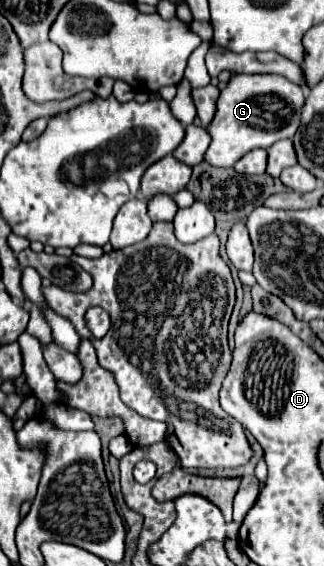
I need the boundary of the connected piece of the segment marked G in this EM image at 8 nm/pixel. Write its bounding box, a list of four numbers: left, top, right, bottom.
[205,75,303,167]

